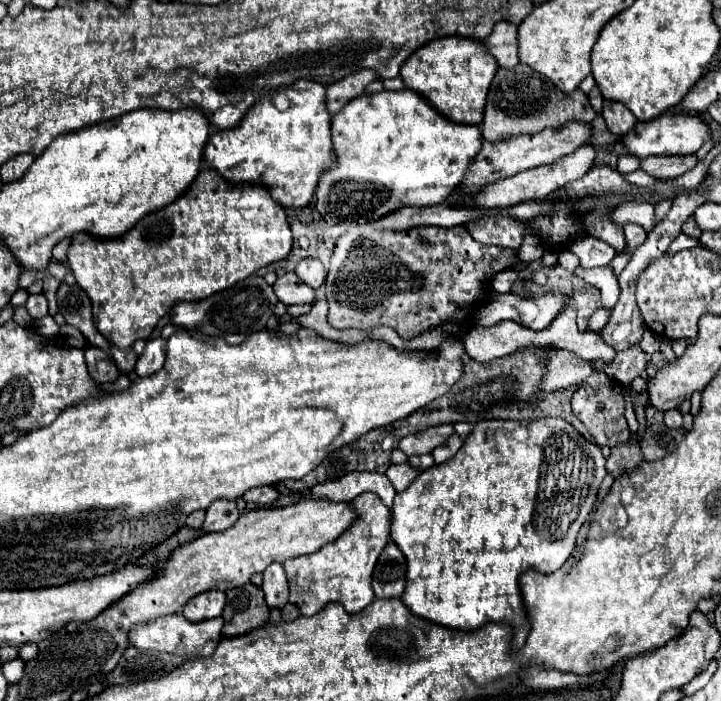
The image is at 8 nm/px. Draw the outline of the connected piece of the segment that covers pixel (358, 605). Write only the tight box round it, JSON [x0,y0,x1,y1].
[284,492,390,616]

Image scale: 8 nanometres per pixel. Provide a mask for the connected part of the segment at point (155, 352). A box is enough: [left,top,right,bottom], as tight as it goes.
[136,338,166,376]

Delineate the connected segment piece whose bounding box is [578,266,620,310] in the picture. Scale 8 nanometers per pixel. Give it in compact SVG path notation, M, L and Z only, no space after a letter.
M578 266L578 270L580 270L578 276L582 280L586 280L588 284L592 284L592 286L596 286L600 290L600 296L602 296L600 304L602 304L602 308L612 310L616 306L618 294L620 294L618 280L616 280L614 272L610 268L592 268L592 270L586 270L586 268L580 268L580 266Z

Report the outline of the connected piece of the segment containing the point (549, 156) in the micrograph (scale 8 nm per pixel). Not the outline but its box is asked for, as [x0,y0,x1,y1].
[460,122,592,190]

